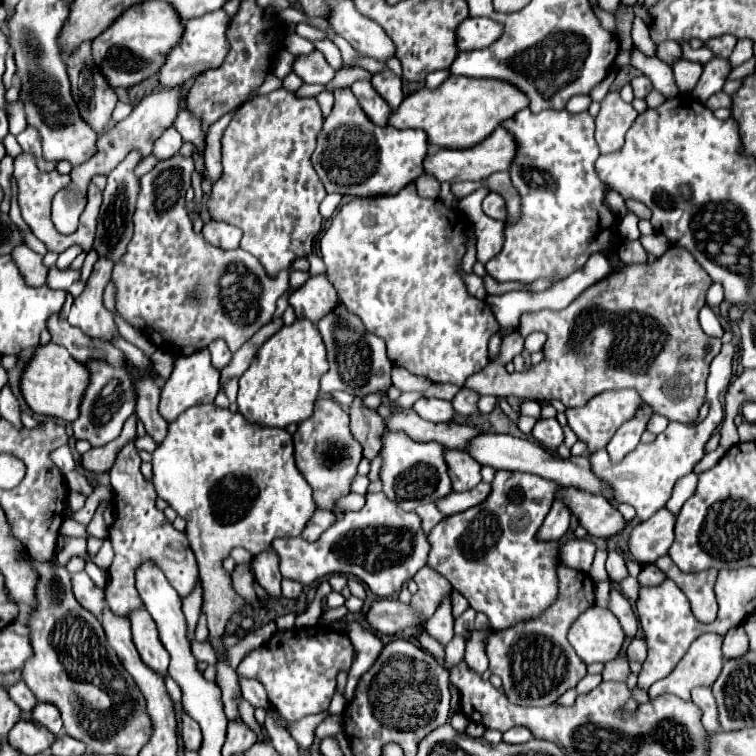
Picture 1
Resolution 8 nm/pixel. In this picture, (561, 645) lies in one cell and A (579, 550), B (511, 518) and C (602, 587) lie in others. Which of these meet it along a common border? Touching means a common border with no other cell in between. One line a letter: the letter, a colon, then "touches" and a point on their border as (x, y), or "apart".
A: touches (573, 567)
B: touches (537, 616)
C: touches (594, 592)

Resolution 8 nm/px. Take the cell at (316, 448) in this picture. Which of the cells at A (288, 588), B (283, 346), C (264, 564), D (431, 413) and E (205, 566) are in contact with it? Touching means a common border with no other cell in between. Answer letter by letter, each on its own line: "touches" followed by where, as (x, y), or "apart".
A: apart
B: touches (312, 411)
C: apart
D: apart
E: touches (301, 473)

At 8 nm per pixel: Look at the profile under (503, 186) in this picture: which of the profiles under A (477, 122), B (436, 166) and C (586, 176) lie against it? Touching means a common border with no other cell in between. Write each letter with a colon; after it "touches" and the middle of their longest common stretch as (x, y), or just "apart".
A: apart
B: touches (494, 172)
C: touches (517, 195)

